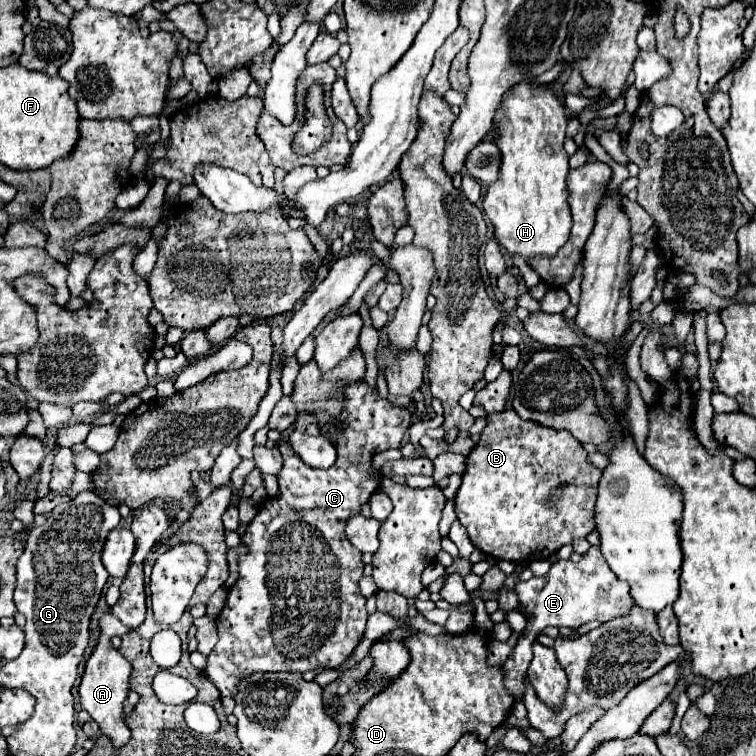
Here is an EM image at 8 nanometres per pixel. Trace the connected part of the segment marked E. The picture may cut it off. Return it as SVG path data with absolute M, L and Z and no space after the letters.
M591 547L579 563L573 561L555 561L547 575L531 577L529 581L521 581L515 587L519 603L527 609L527 627L525 633L515 643L511 655L503 663L505 669L505 687L519 699L523 695L523 677L525 677L525 659L531 659L533 643L537 635L545 627L569 627L579 629L589 621L611 621L615 617L623 617L635 605L629 585L611 573L607 561L603 561L603 553L599 547Z

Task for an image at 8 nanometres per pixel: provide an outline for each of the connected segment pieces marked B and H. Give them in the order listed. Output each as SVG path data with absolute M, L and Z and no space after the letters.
M505 409L501 413L489 413L487 415L487 425L481 431L481 439L479 443L473 447L473 451L467 457L467 467L463 473L463 483L457 491L455 497L455 511L457 511L457 519L461 521L461 525L467 529L473 545L495 557L495 559L509 559L513 563L531 563L537 559L549 559L551 555L555 555L563 545L571 545L573 539L585 539L593 529L595 529L595 501L597 501L597 485L599 485L599 477L603 477L603 471L597 469L591 461L587 451L583 449L583 445L579 441L575 441L575 437L571 437L571 433L567 431L555 431L555 429L547 429L545 425L539 425L537 421L525 421L521 419L515 409Z
M521 81L503 95L503 107L495 113L501 125L495 129L503 161L499 179L487 185L483 201L485 215L493 225L497 243L509 257L523 257L529 263L535 257L555 257L567 243L571 231L569 207L569 155L563 149L567 113L563 103L545 85L529 85Z

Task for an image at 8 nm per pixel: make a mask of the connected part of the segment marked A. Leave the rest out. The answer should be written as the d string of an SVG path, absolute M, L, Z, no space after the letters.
M107 613L101 619L99 625L101 625L101 639L99 639L95 651L91 653L91 657L87 659L85 673L83 673L83 679L81 679L81 685L79 685L81 707L85 711L89 711L89 715L99 723L101 733L111 739L113 747L121 749L131 739L131 729L127 727L125 713L123 713L123 703L125 703L127 693L129 693L129 673L131 673L131 667L123 659L123 655L117 649L111 647L111 637L119 635L119 633L129 633L131 629L127 625L123 625L113 613Z

